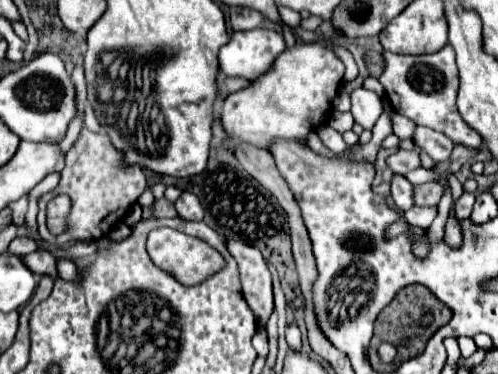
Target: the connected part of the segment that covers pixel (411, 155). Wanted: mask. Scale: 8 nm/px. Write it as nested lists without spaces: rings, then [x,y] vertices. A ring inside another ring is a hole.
[[[398,150],[396,154],[392,154],[392,156],[388,156],[388,166],[394,170],[394,172],[398,172],[398,174],[406,174],[406,172],[410,172],[410,170],[414,170],[414,168],[418,168],[420,166],[420,158],[418,158],[418,150],[416,152],[408,152],[408,150]]]

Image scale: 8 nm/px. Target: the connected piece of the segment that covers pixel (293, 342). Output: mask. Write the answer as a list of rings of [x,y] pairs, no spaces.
[[[296,322],[286,326],[286,340],[288,340],[288,346],[292,350],[300,350],[300,330],[298,330]]]

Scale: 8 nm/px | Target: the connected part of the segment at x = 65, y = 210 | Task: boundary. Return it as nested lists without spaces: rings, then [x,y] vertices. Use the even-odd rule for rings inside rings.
[[[66,194],[54,196],[48,202],[48,230],[50,232],[54,232],[54,234],[66,232],[66,228],[68,228],[68,216],[72,212],[70,206],[72,206],[72,200]]]

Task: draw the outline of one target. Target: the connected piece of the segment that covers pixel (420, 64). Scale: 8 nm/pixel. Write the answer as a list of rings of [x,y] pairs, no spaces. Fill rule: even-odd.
[[[446,44],[442,50],[424,56],[398,56],[384,52],[384,72],[378,78],[386,90],[386,98],[394,112],[408,116],[420,126],[428,126],[446,134],[454,144],[466,144],[470,148],[478,148],[482,138],[474,128],[470,128],[456,108],[458,94],[458,68],[454,48]]]

